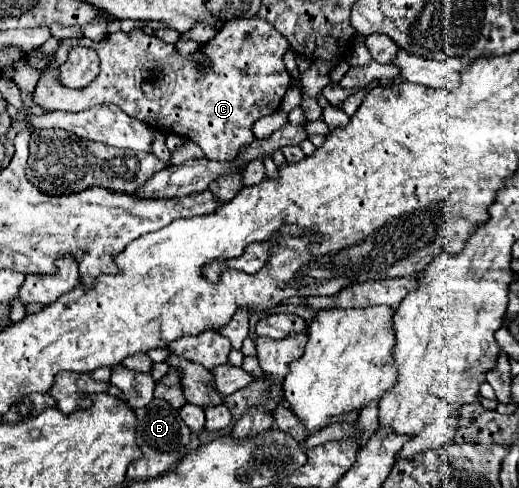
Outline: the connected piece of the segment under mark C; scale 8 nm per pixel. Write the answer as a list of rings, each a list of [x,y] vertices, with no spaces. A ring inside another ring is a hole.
[[[253,16],[243,20],[227,22],[211,42],[203,44],[201,50],[195,50],[191,56],[183,58],[175,52],[175,46],[159,40],[157,36],[145,34],[143,30],[135,28],[131,32],[115,32],[107,34],[103,40],[95,42],[89,38],[65,38],[61,40],[59,50],[55,52],[51,66],[37,82],[33,100],[35,104],[43,106],[45,110],[67,110],[67,112],[81,112],[93,106],[115,104],[125,114],[151,124],[155,130],[163,130],[167,134],[179,134],[191,142],[195,142],[209,160],[233,160],[241,152],[243,146],[255,140],[251,126],[261,116],[269,116],[279,110],[283,96],[291,84],[291,76],[283,64],[283,54],[289,50],[289,42],[275,32],[271,24]],[[77,46],[91,46],[101,58],[101,72],[99,76],[85,88],[67,88],[59,84],[59,66],[65,62],[67,52]]]

